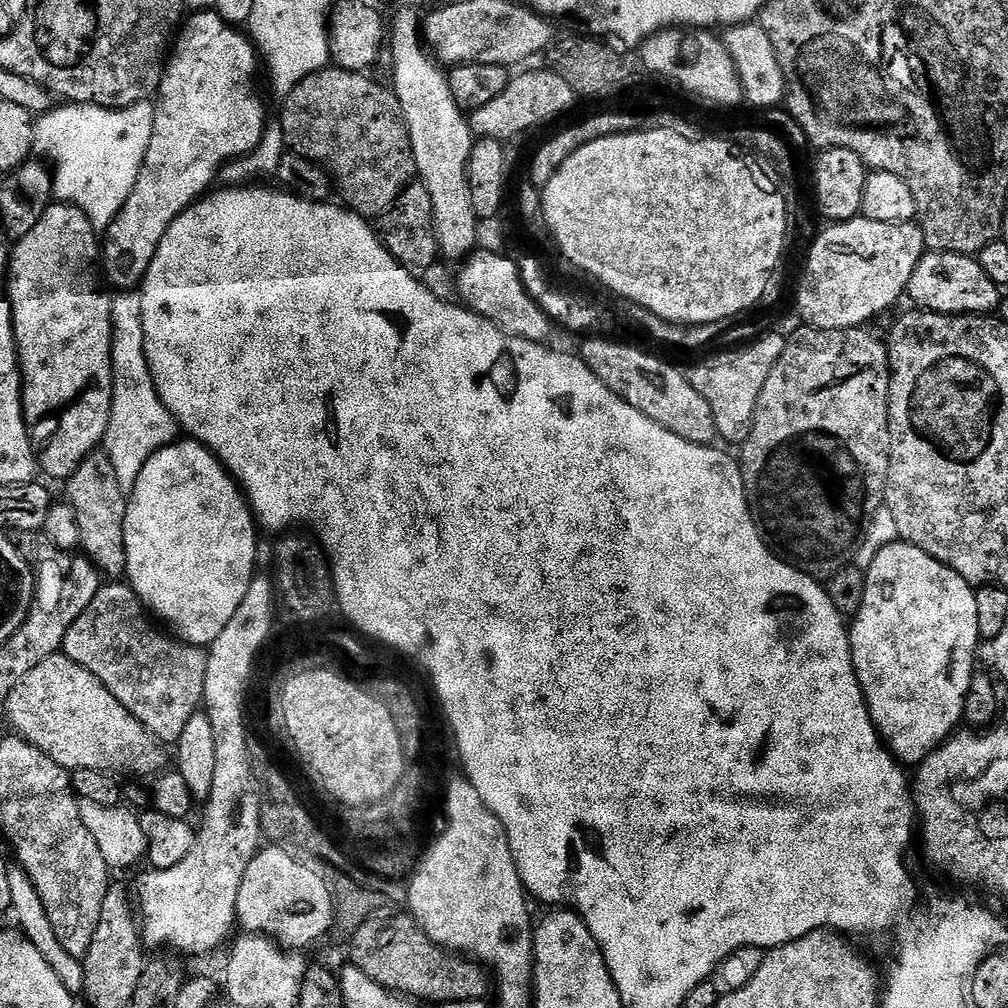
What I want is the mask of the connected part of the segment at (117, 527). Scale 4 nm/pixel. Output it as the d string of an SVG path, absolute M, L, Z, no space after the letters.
M97 450L91 452L74 470L74 474L66 481L68 488L67 503L71 504L74 514L78 514L78 530L80 531L80 548L83 555L87 556L96 568L105 577L120 578L128 571L128 559L126 558L126 510L129 497L118 486L118 474L114 474L114 462L110 462L107 452Z

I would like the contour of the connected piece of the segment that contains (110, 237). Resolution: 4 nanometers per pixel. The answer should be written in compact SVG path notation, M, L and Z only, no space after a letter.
M200 10L183 21L154 100L154 134L150 134L150 146L144 155L138 182L102 240L103 271L118 287L135 289L143 281L146 270L150 270L150 262L154 262L154 254L158 254L166 230L217 183L224 164L250 155L259 146L266 121L264 100L256 89L256 64L258 68L255 43L239 27L228 24L216 10Z

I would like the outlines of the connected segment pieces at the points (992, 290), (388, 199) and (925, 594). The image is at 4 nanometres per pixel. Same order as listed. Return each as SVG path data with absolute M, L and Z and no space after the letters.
M933 252L921 256L908 283L907 295L917 309L944 315L988 314L999 305L999 287L982 270L979 259L959 252Z
M329 66L310 74L294 86L292 93L283 97L284 109L278 125L284 132L287 147L302 159L320 165L334 181L335 191L340 191L343 207L365 218L383 217L396 203L417 175L412 143L395 91L383 88L371 75L348 72L345 68Z
M895 542L881 549L866 570L864 597L851 621L848 641L868 714L893 756L901 761L919 762L961 727L971 678L977 667L976 643L981 640L978 602L968 581L913 544Z

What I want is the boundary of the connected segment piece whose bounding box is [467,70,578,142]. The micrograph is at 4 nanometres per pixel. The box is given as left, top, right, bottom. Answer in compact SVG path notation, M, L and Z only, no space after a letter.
M550 70L543 71L513 75L509 79L508 88L502 90L502 94L494 98L494 102L489 102L487 106L470 113L467 121L473 137L509 142L508 140L514 139L515 136L520 136L539 124L548 124L555 116L570 111L572 103L577 103L578 100L574 89L564 79L558 78L558 74Z

